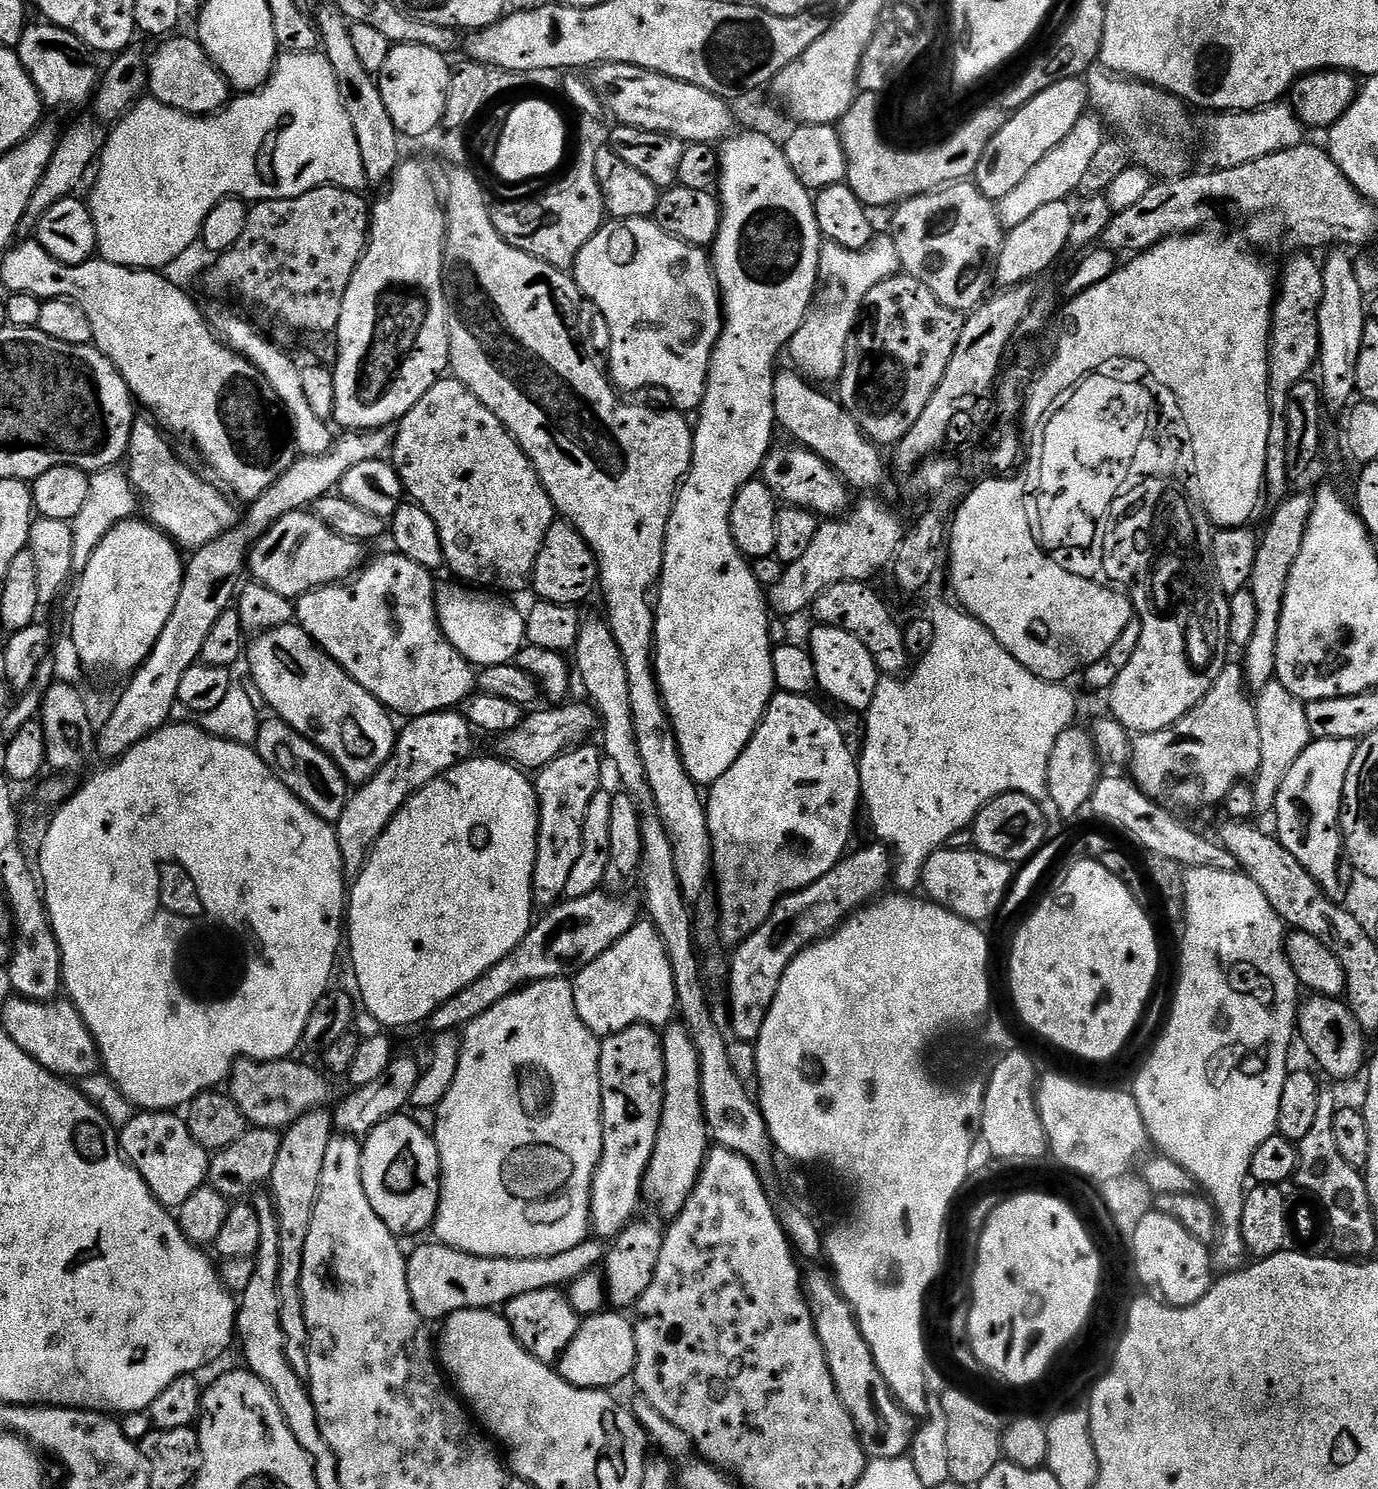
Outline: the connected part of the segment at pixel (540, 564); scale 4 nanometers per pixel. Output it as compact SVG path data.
M563 518L553 520L550 530L546 530L542 550L534 562L531 591L536 591L535 595L541 600L580 606L592 591L597 591L599 579L599 563L580 531Z

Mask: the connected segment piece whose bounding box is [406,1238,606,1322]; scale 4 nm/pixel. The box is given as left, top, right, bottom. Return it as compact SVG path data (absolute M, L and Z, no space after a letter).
M599 1238L583 1240L571 1250L546 1258L486 1258L466 1254L462 1250L454 1250L439 1242L431 1243L417 1243L411 1256L407 1257L408 1269L406 1270L414 1310L418 1310L418 1314L426 1322L433 1322L432 1320L443 1322L453 1316L455 1312L462 1310L478 1310L479 1308L500 1310L514 1298L519 1298L521 1294L530 1294L533 1290L563 1289L572 1284L580 1275L584 1275L592 1269L599 1269L606 1259L605 1241Z

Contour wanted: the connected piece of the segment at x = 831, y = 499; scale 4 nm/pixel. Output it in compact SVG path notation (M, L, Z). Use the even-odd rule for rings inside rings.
M791 446L780 448L768 453L764 459L762 479L776 495L777 501L793 508L807 508L820 518L839 518L850 507L850 489L831 466L818 454L806 448ZM780 448L780 449L779 449Z

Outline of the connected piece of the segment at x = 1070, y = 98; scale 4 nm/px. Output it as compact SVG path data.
M1083 79L1054 82L1050 90L1042 90L1038 98L1030 98L1026 106L1011 113L1008 121L990 138L990 146L982 154L982 162L978 162L974 183L980 192L990 201L1002 199L1026 174L1038 163L1041 158L1046 158L1074 126L1086 115L1088 103L1088 89Z

